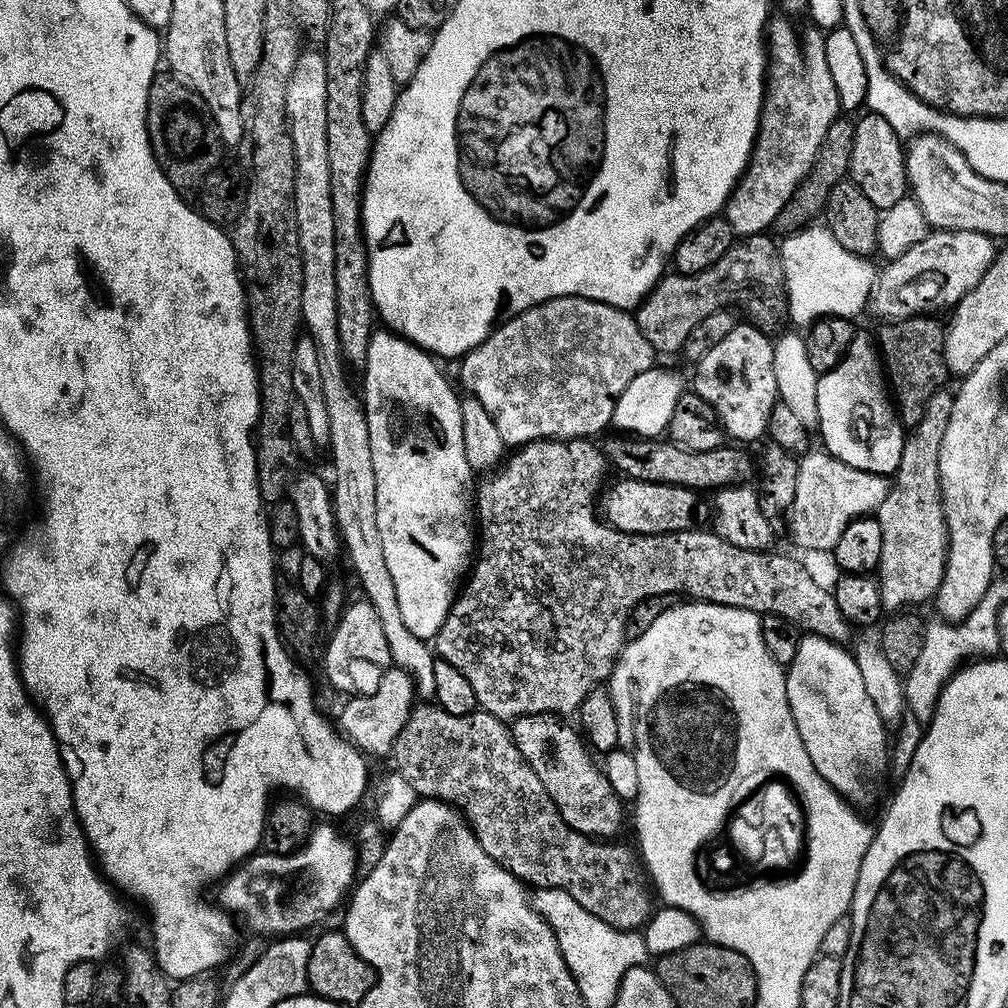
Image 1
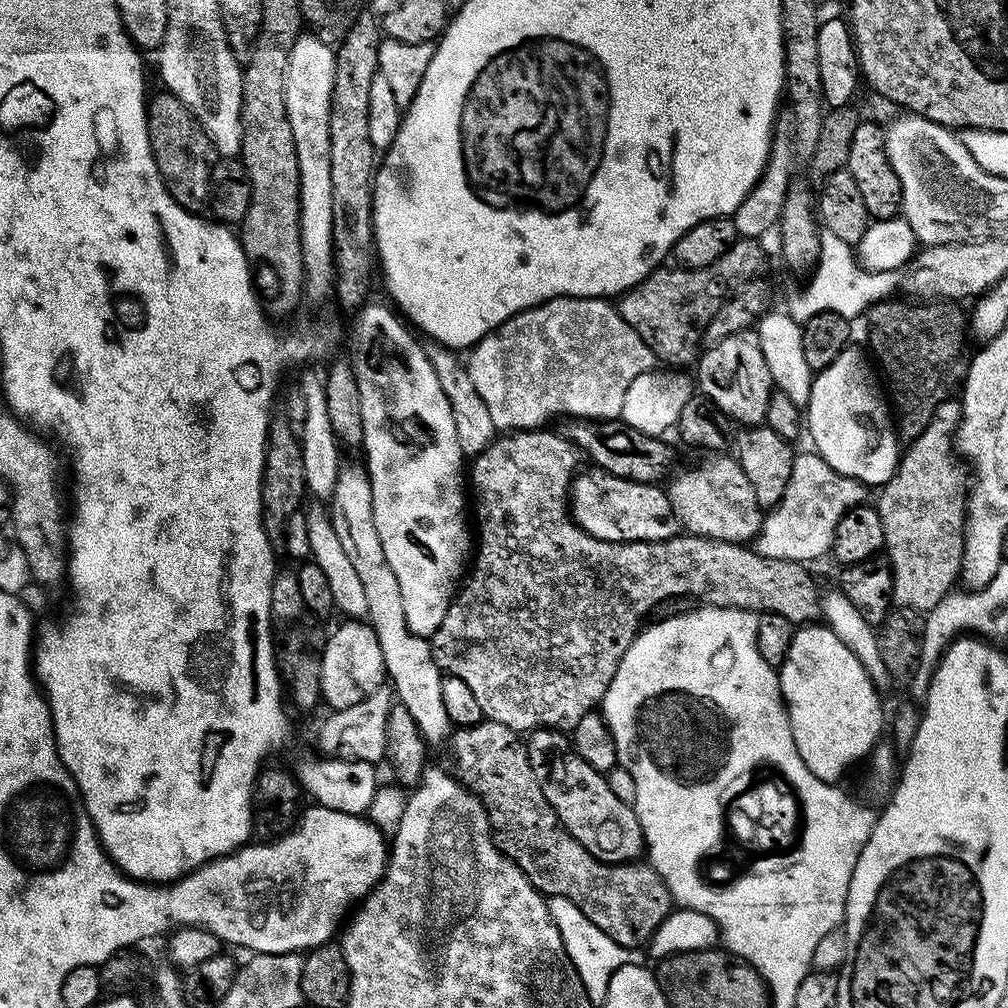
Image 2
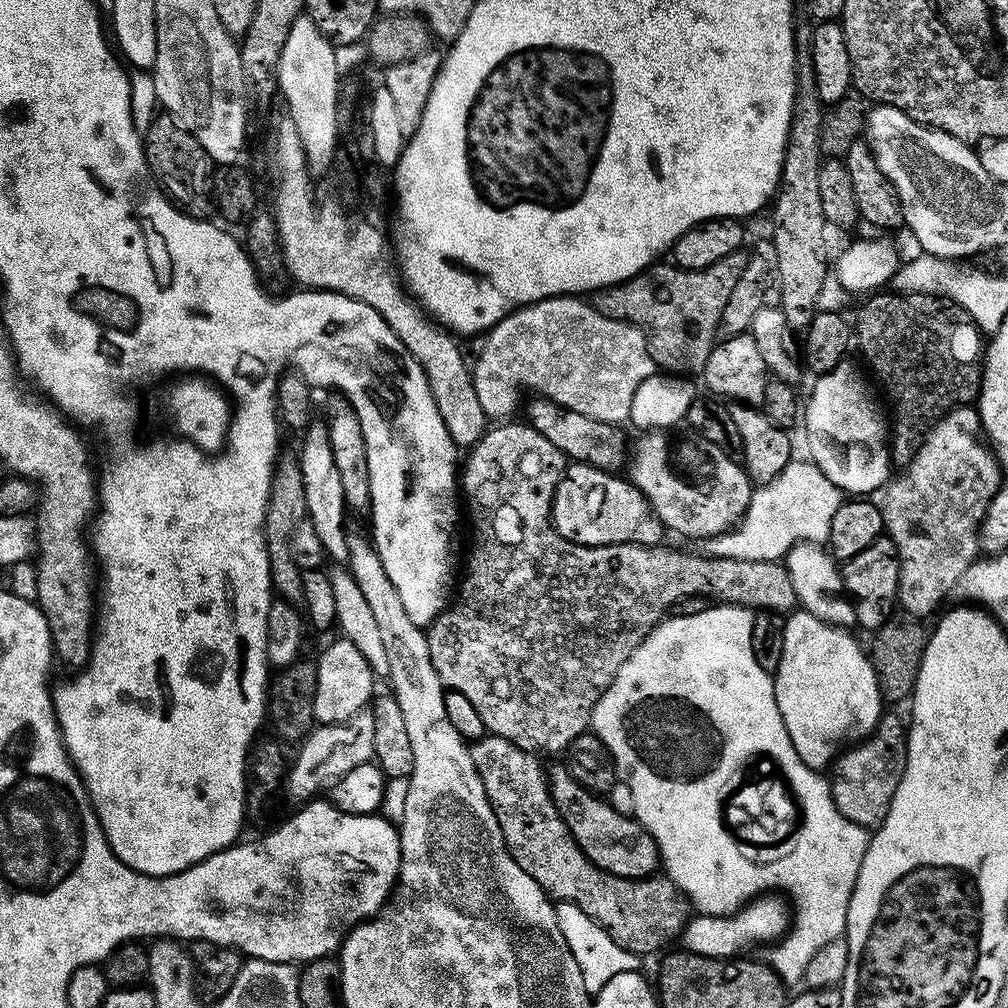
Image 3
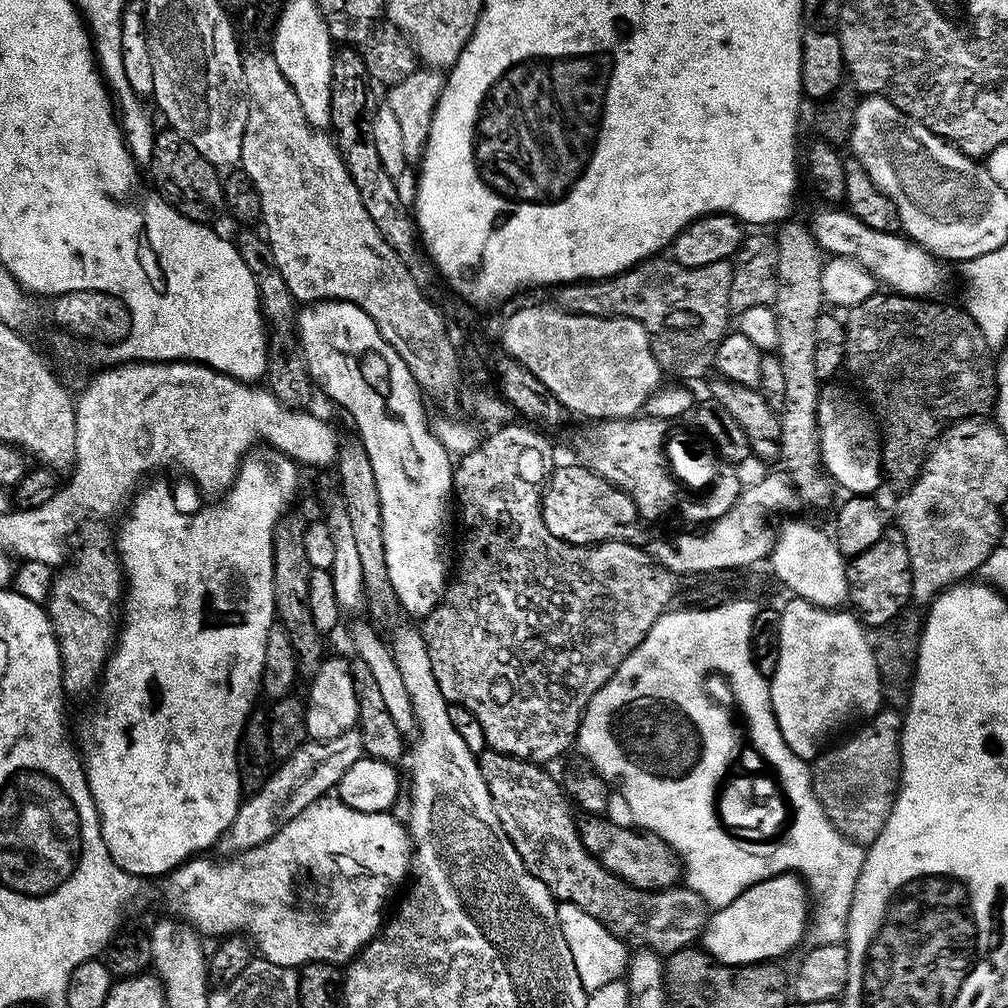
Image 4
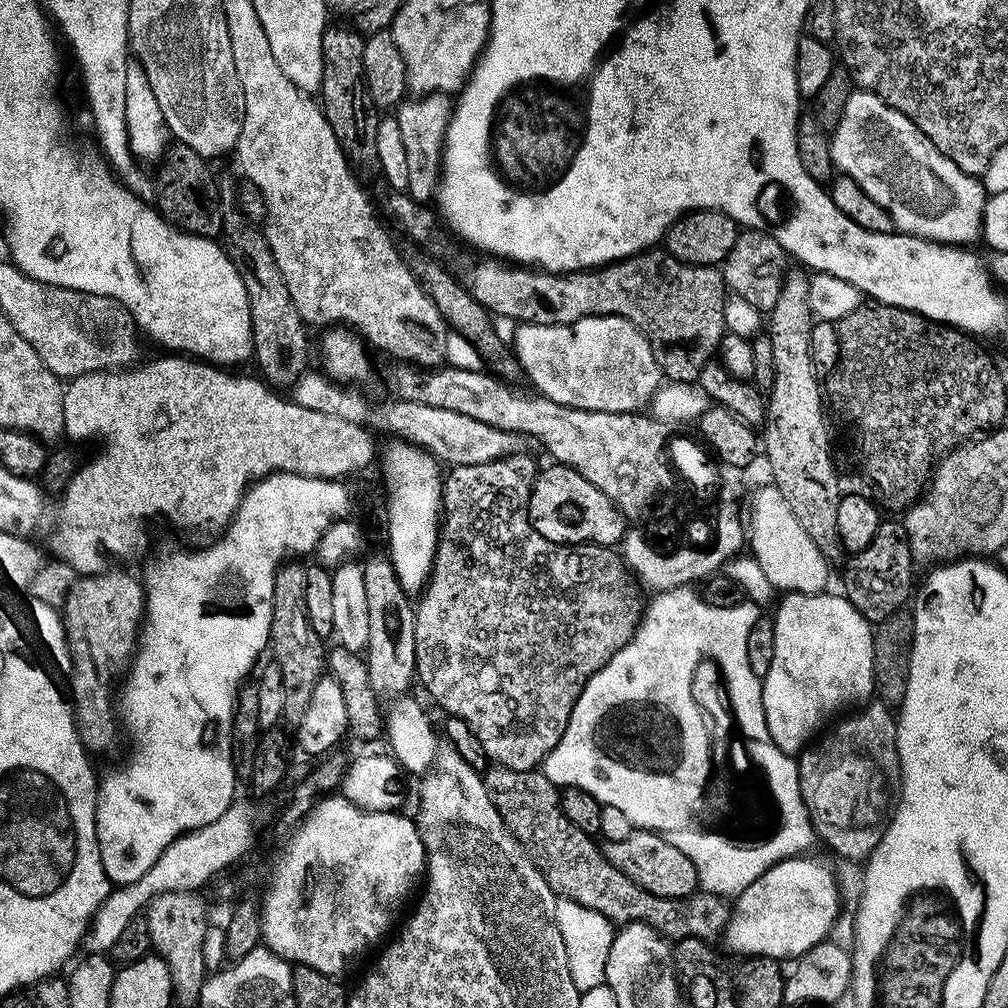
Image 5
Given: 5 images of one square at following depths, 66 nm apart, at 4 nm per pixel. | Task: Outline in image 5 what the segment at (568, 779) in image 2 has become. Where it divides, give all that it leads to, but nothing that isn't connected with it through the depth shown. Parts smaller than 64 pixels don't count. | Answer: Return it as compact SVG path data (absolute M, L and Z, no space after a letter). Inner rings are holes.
M633 830L630 838L622 838L622 842L607 841L602 851L610 866L622 870L630 882L642 886L642 890L658 898L686 898L697 891L700 883L694 862L690 862L690 858L686 858L678 846L666 842L657 832Z

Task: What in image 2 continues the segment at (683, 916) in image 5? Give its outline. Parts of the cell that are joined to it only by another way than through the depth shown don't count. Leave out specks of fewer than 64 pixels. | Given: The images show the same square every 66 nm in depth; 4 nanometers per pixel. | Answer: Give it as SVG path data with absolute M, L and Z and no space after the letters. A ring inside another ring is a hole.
M487 718L480 723L470 726L469 728L456 728L451 733L452 740L452 756L456 759L456 768L454 767L454 775L468 791L473 792L480 800L482 806L488 815L488 821L492 827L492 838L496 841L496 845L500 848L500 853L506 858L510 858L522 870L522 874L534 887L545 897L561 896L570 902L574 902L574 906L578 906L578 910L582 910L582 914L586 914L586 918L590 918L590 922L594 922L594 926L598 926L598 930L602 930L610 938L614 938L614 942L618 942L623 948L635 950L639 944L647 945L652 939L654 930L658 930L658 926L662 926L662 922L674 911L674 901L670 890L666 886L666 882L652 869L651 864L647 862L633 862L630 864L603 864L598 858L594 858L594 854L590 854L590 850L586 850L579 844L570 833L562 826L562 822L554 814L554 810L550 806L550 802L546 802L546 794L542 794L542 786L538 786L538 778L534 778L534 770L530 766L530 758L528 757L528 749L525 741L514 730L510 730L510 726L502 726L502 722L494 722Z

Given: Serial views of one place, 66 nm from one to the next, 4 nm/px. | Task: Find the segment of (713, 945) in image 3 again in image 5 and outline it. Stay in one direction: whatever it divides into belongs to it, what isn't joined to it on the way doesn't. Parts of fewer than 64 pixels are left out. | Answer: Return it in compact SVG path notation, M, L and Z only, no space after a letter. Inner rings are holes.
M812 854L792 856L754 878L735 897L731 909L732 917L722 937L723 943L728 943L729 953L792 962L805 956L815 944L825 943L832 928L837 927L836 919L842 915L838 876L826 861L815 860Z

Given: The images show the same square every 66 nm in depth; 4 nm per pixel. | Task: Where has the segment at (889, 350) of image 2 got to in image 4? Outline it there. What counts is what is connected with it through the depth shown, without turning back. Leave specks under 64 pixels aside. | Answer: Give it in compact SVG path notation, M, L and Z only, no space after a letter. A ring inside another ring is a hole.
M880 290L861 304L852 306L844 320L844 368L864 387L872 403L871 411L882 429L883 471L887 479L889 476L897 480L900 486L907 485L920 475L920 467L924 465L932 445L940 439L949 424L983 417L993 411L996 402L996 360L988 353L988 341L963 307L932 302L928 298Z

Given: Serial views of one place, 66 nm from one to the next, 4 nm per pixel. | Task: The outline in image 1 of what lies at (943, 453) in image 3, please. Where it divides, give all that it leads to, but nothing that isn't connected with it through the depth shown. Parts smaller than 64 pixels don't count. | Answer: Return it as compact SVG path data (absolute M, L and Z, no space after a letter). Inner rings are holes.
M948 390L935 392L926 402L926 414L907 433L900 459L900 467L894 473L886 498L874 515L882 526L882 558L878 569L882 606L889 613L911 609L912 604L924 604L935 597L944 577L948 557L948 520L944 517L944 502L940 499L940 475L938 474L938 450L942 446L942 434L950 423L953 393Z

